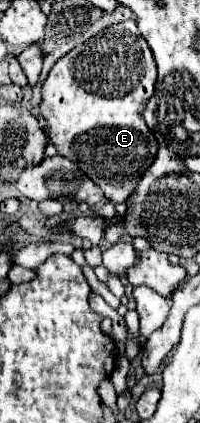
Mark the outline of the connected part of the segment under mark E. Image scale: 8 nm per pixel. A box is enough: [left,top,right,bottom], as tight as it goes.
[40,18,158,204]

